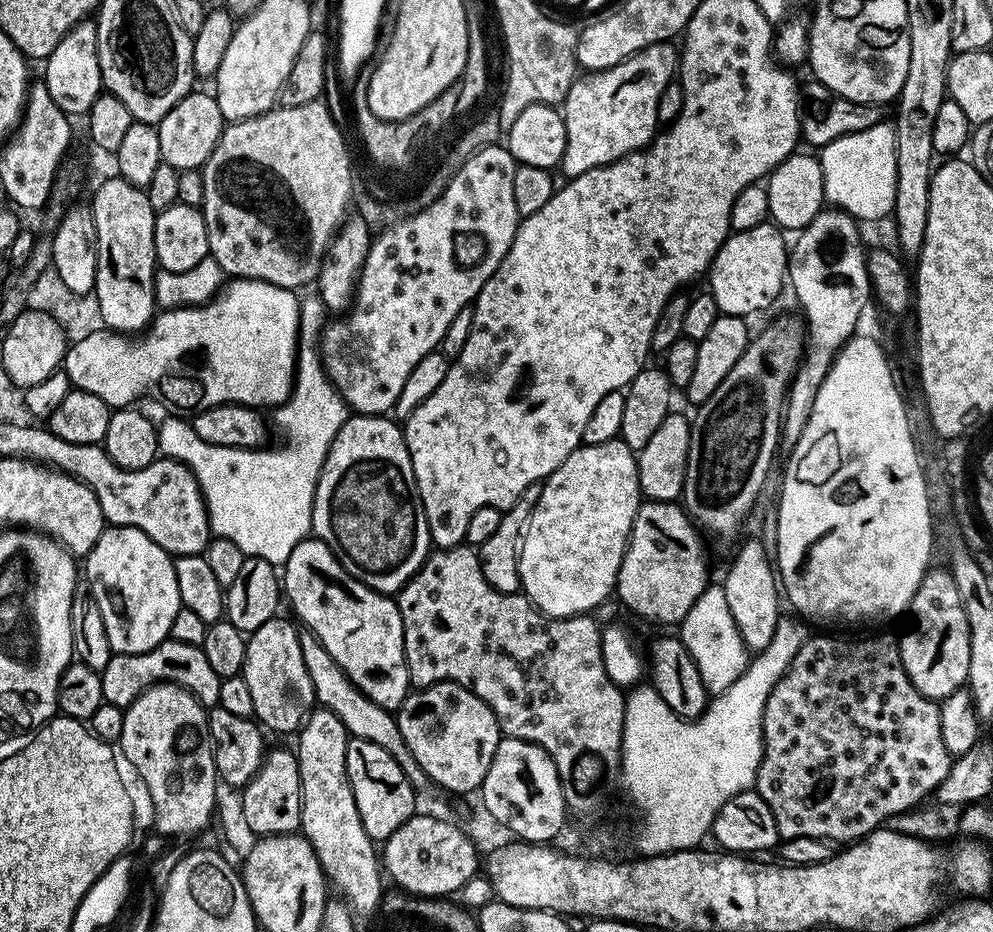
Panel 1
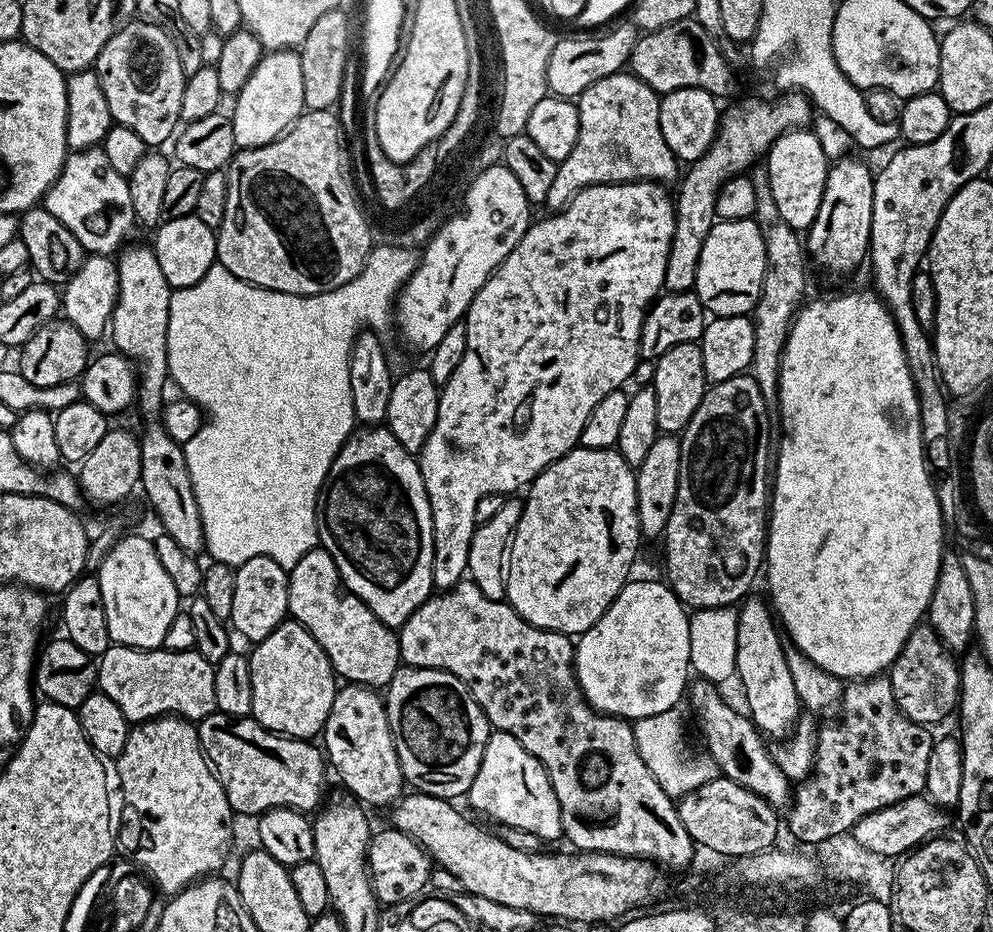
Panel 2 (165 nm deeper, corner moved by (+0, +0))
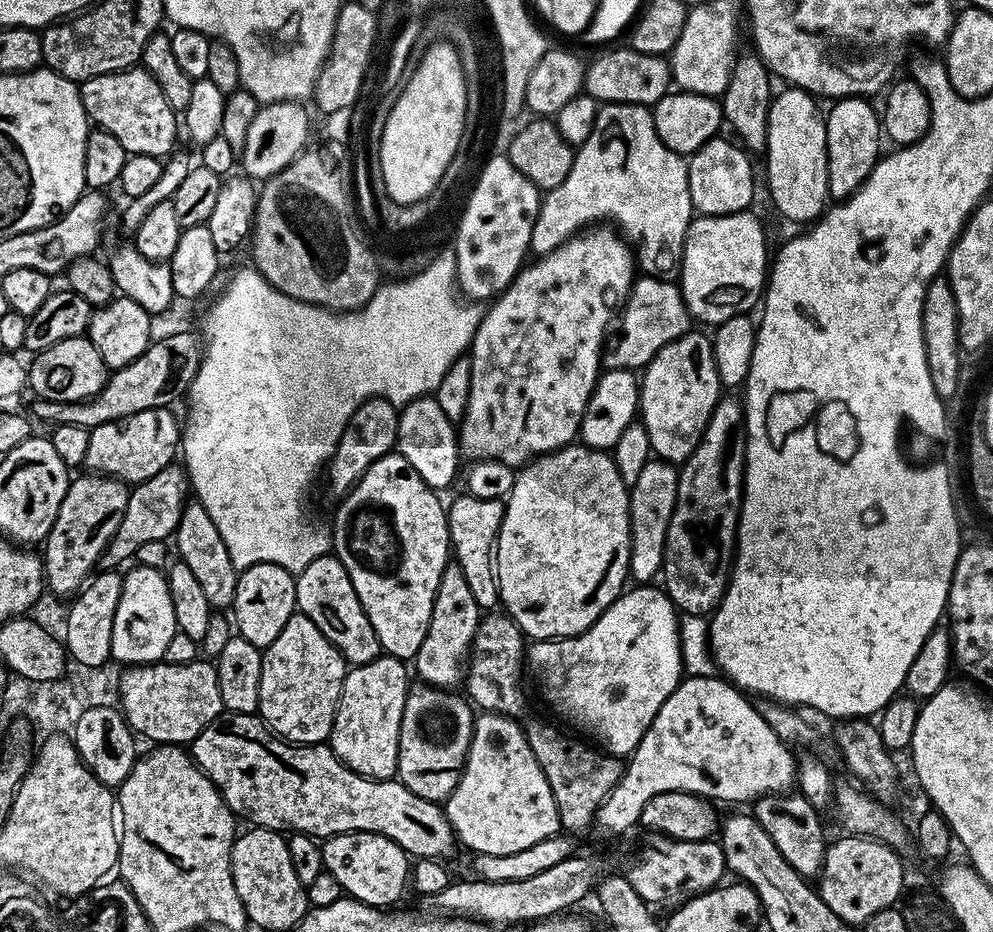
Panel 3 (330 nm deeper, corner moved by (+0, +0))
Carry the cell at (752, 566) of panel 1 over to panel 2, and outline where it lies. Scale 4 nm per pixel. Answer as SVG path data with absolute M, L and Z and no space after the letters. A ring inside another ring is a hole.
M756 594L749 595L739 605L738 650L736 651L736 676L744 687L744 700L748 703L747 715L765 737L784 736L795 729L801 719L802 707L789 667L783 656L781 629L767 599L759 600Z

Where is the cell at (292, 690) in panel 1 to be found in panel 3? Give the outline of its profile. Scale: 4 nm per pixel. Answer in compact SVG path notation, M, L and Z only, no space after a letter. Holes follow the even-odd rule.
M294 614L287 622L286 626L282 626L282 634L278 634L278 638L274 638L274 642L270 642L270 646L263 649L262 652L262 678L260 679L260 707L258 709L259 719L263 720L265 725L271 731L275 732L281 740L287 740L290 744L322 744L331 737L332 723L336 717L336 703L340 700L340 688L344 685L346 675L346 661L334 645L328 641L326 634L322 634L322 630L318 630L318 626L314 626L314 622L310 622L310 618Z

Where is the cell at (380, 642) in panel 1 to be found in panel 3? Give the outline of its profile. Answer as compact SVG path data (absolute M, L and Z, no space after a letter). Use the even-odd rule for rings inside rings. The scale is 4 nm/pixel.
M336 555L314 558L296 576L296 606L299 615L310 618L349 665L365 664L381 655L378 634L374 634L374 626L366 618L366 610L354 590L354 582L350 582L350 574L346 574L346 566L342 566Z

